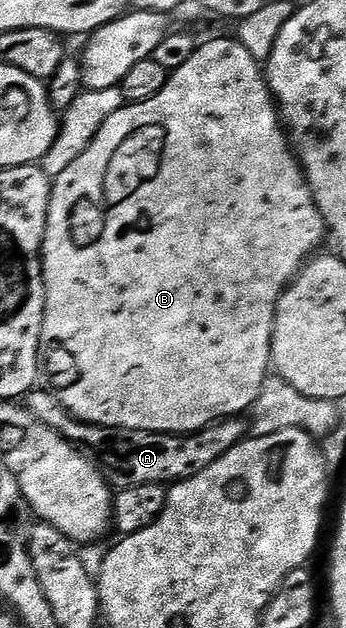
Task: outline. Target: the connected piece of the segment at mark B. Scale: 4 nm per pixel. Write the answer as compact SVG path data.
M211 39L208 43L200 42L195 51L181 69L170 72L167 77L165 89L157 93L157 97L149 97L149 101L140 103L128 103L120 111L113 113L105 125L101 125L99 132L93 137L89 149L65 169L65 173L58 175L51 185L51 200L49 201L49 213L45 225L45 237L43 238L43 284L45 285L45 317L41 325L41 341L39 342L39 357L41 360L41 375L51 394L65 405L69 415L79 420L80 423L92 423L98 427L119 427L122 431L152 431L162 435L192 435L194 431L200 431L210 425L219 423L223 419L242 416L250 412L255 406L258 395L261 393L263 382L272 370L271 365L271 338L273 337L273 321L277 301L283 296L283 291L295 279L295 274L303 268L303 264L312 258L320 250L323 238L328 238L327 222L321 217L321 213L315 204L313 193L309 189L307 179L303 176L303 169L289 142L289 136L281 122L279 108L267 87L264 68L260 60L254 59L249 54L245 45L241 45L238 39Z

